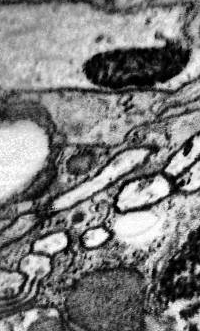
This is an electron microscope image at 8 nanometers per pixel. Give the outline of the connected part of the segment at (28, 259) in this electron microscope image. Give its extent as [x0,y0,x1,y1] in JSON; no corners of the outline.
[19,253,53,281]

